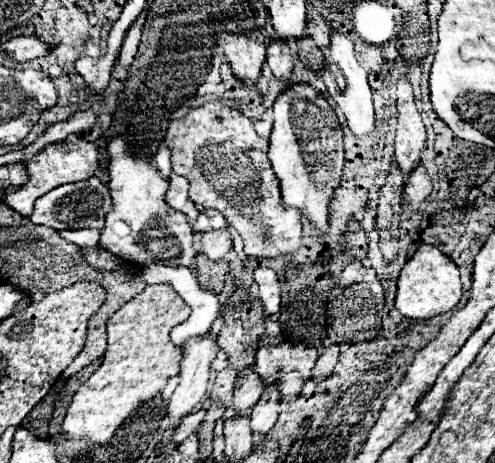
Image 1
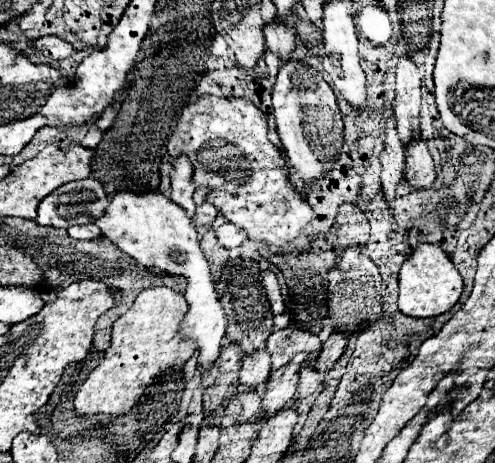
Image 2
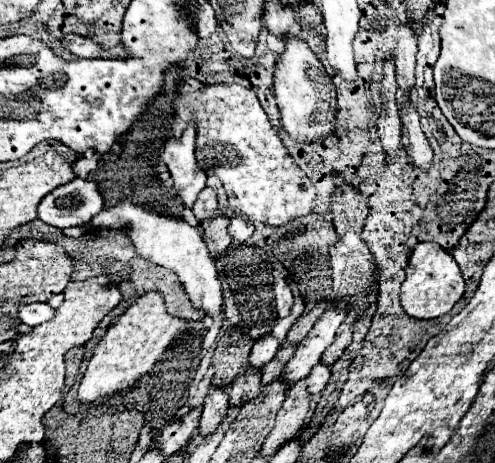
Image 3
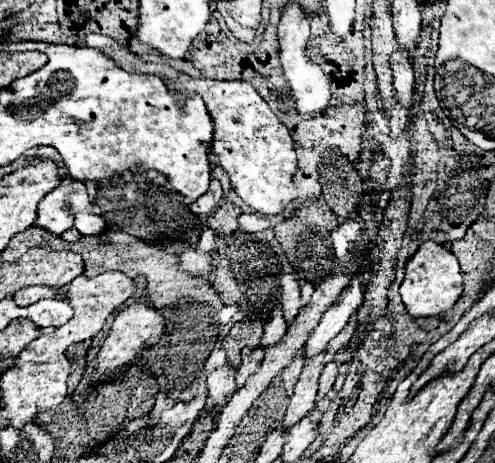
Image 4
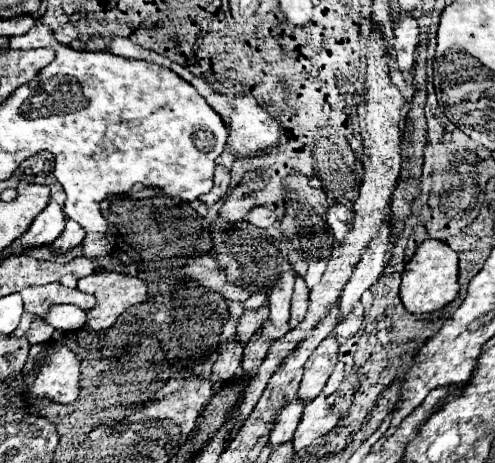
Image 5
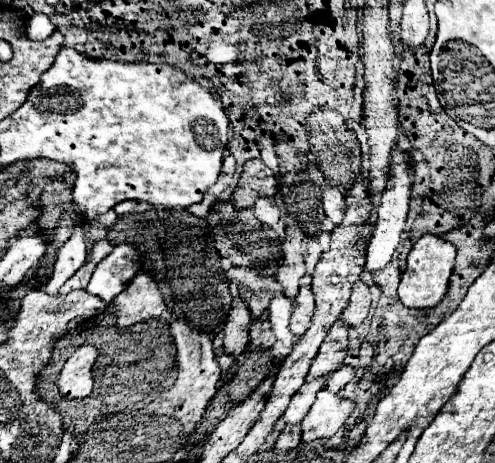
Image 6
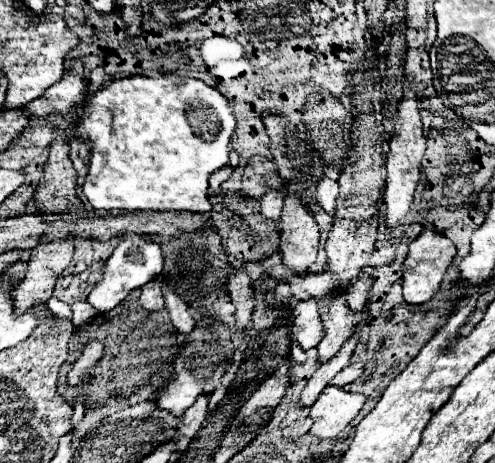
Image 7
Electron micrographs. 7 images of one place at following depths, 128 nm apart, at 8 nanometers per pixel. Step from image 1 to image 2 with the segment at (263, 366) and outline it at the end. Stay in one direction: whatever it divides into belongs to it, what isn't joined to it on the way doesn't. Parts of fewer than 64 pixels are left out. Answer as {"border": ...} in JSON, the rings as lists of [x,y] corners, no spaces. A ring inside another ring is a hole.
{"border":[[[286,328],[270,334],[266,342],[266,352],[272,356],[272,370],[292,360],[296,352],[308,352],[308,360],[304,360],[304,366],[310,366],[310,362],[316,360],[322,352],[322,342],[314,334],[304,334],[302,330]]]}

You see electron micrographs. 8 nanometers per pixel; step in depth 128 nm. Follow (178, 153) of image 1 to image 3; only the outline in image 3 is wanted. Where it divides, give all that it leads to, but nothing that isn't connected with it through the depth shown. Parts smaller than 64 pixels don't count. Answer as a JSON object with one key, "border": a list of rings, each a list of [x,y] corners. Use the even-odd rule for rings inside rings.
{"border":[[[182,84],[178,92],[174,138],[180,138],[188,124],[196,128],[196,160],[208,176],[216,176],[224,184],[228,206],[236,216],[280,228],[312,214],[316,190],[290,158],[252,90],[238,84],[194,90],[190,84]]]}

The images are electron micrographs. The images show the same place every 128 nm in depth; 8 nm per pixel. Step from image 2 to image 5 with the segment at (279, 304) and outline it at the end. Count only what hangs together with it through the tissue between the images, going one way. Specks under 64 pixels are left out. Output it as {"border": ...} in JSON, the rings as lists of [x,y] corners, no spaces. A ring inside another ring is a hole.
{"border":[[[296,276],[296,284],[290,300],[290,328],[294,328],[304,318],[306,308],[308,308],[308,286],[300,276]]]}

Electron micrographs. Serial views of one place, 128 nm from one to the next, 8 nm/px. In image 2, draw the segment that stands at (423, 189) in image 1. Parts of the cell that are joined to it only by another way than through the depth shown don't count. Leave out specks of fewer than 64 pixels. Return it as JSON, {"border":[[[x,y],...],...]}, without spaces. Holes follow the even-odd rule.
{"border":[[[414,138],[410,146],[406,148],[406,168],[404,176],[412,188],[430,188],[434,184],[436,172],[432,156],[426,148],[426,144],[420,138]]]}

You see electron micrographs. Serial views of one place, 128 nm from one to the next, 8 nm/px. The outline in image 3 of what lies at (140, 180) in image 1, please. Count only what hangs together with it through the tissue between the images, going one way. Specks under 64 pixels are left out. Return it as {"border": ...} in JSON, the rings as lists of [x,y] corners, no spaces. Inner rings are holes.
{"border":[[[122,200],[112,208],[104,208],[100,214],[96,214],[96,218],[92,220],[92,226],[104,228],[110,232],[124,232],[126,238],[130,238],[140,258],[172,270],[180,278],[180,284],[184,286],[184,290],[188,292],[192,306],[196,310],[202,310],[208,318],[218,320],[222,324],[224,300],[222,300],[218,272],[216,272],[214,260],[210,258],[202,236],[198,234],[194,226],[190,226],[188,222],[176,216],[164,216],[164,214],[144,210],[142,206],[136,206],[128,200]]]}

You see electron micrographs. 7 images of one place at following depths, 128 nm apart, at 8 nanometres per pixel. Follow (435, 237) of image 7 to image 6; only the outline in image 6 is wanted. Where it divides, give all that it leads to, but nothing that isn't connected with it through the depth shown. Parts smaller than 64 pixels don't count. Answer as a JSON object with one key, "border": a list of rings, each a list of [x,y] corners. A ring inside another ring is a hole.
{"border":[[[424,234],[422,238],[418,238],[408,254],[408,266],[398,286],[400,302],[408,308],[418,308],[418,310],[434,308],[444,298],[444,292],[448,292],[448,280],[452,276],[454,256],[456,248],[448,240],[442,240],[434,234]]]}

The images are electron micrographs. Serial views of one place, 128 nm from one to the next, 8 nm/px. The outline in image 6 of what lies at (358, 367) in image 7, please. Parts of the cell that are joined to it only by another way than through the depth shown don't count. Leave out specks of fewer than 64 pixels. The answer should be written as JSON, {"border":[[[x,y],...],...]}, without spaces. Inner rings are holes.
{"border":[[[344,364],[344,366],[340,366],[340,368],[330,376],[326,388],[328,388],[330,392],[340,392],[352,378],[354,378],[354,370]]]}

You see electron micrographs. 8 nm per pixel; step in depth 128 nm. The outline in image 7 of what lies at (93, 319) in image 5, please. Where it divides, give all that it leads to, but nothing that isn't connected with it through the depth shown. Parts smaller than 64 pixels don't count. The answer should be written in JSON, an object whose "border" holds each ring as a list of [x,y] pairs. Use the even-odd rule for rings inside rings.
{"border":[[[150,280],[140,288],[140,306],[146,312],[156,312],[164,308],[164,296],[162,296],[162,284],[158,280]]]}

